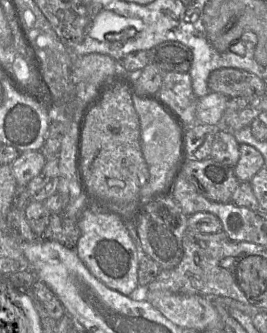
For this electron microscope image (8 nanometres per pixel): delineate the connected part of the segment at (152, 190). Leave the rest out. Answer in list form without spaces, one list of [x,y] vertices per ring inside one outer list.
[[[136,95],[132,96],[132,100],[140,123],[141,150],[149,169],[149,180],[140,190],[140,200],[143,200],[143,204],[146,204],[163,193],[168,172],[178,159],[179,130],[172,118],[157,102],[143,100]]]

